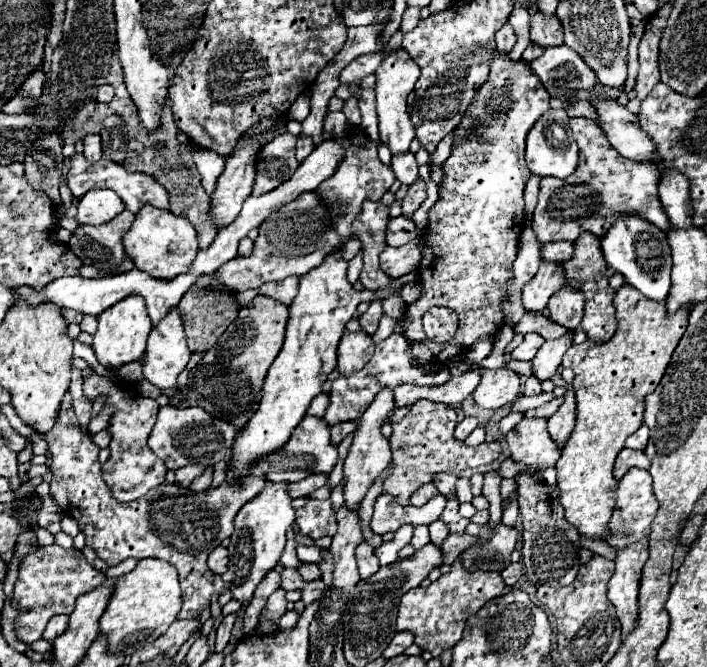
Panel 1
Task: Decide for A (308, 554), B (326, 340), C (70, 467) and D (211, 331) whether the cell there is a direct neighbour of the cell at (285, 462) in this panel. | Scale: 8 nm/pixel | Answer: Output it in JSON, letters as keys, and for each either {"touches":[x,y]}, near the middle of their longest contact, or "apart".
{"A":"apart","B":{"touches":[283,444]},"C":{"touches":[263,475]},"D":"apart"}

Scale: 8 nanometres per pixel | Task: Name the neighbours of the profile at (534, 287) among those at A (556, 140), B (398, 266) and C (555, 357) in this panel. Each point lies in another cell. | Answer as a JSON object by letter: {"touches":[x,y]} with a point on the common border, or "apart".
{"A":"apart","B":"apart","C":"apart"}

